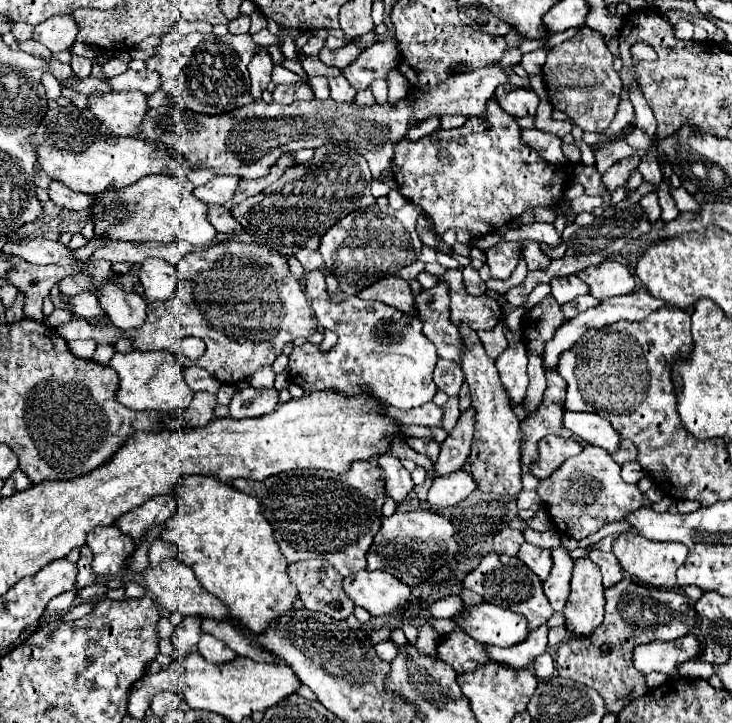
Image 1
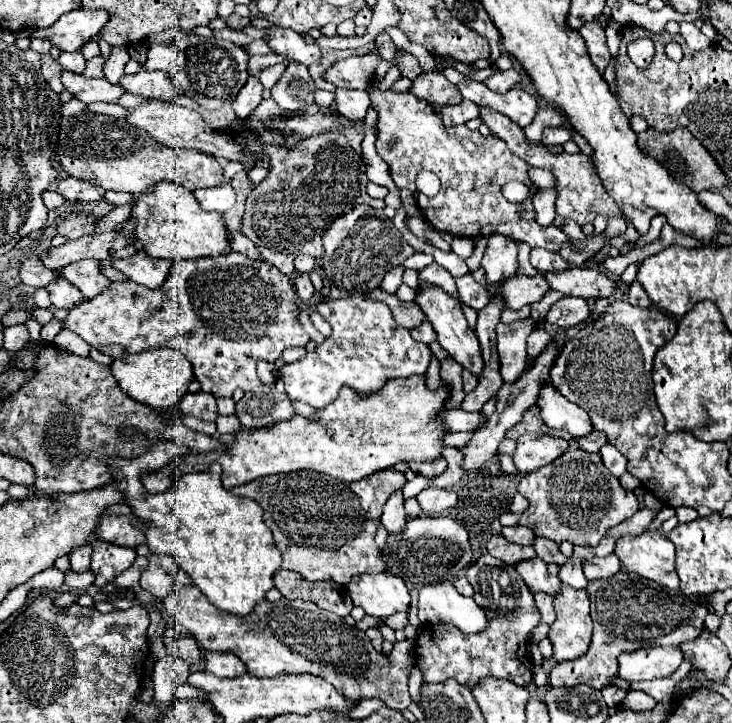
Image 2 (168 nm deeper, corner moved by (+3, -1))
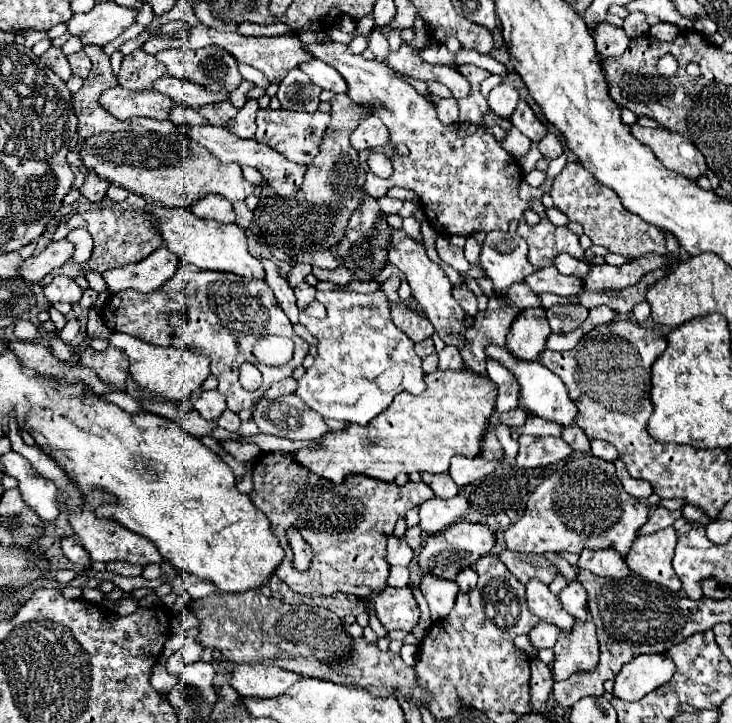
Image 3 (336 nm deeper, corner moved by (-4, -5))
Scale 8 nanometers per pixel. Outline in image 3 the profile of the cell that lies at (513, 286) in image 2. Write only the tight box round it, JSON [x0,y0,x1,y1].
[460,298,518,376]

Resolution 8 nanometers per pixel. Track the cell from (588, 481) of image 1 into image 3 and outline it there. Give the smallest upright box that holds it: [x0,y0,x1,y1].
[504,454,648,554]

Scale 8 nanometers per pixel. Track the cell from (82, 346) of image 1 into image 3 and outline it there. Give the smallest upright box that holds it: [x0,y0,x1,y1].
[60,320,80,344]

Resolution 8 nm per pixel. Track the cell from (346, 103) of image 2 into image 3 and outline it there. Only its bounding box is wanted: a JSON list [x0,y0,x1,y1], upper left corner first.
[350,114,388,152]

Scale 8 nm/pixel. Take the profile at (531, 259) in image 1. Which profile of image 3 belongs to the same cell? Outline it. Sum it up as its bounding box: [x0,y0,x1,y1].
[552,254,590,278]

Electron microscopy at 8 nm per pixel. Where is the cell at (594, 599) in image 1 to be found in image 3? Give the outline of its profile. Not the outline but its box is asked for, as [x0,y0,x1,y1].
[552,610,598,680]

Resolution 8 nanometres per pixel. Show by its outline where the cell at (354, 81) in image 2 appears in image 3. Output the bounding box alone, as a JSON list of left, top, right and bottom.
[300,58,348,94]

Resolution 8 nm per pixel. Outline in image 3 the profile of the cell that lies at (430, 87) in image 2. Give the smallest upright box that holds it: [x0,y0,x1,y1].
[434,98,458,124]

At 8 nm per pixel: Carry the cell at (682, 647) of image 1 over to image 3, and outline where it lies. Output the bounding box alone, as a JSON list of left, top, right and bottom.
[612,654,674,702]

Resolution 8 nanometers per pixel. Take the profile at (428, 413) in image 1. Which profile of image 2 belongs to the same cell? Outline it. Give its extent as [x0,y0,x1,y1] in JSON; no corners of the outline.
[445,408,483,432]

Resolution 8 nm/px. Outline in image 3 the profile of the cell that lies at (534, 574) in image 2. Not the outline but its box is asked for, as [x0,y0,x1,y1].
[526,580,574,630]

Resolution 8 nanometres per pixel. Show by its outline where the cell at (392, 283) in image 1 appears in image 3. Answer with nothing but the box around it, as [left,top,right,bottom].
[392,304,434,342]

